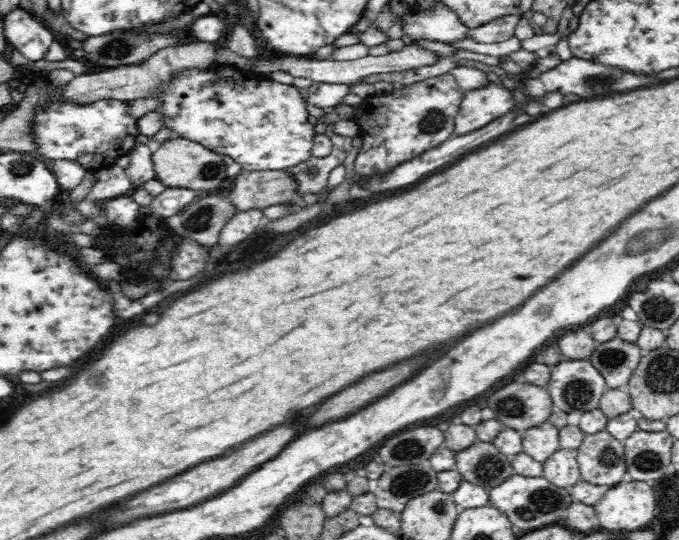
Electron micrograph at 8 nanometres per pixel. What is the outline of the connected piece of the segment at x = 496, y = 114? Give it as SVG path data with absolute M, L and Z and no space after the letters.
M490 82L485 87L465 91L459 112L453 120L451 136L467 135L484 128L492 120L504 117L515 105L517 103L512 99L512 89L508 89L508 86Z

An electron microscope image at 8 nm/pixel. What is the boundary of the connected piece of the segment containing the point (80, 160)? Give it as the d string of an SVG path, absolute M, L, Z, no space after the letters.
M65 98L49 101L46 108L39 103L34 105L35 116L30 118L32 128L32 139L34 139L34 151L38 153L38 157L45 162L55 160L72 160L84 167L86 172L99 172L104 167L109 167L116 163L118 158L127 155L135 147L135 138L140 134L138 130L138 121L141 117L131 115L129 106L130 100L102 99L88 104L74 104Z

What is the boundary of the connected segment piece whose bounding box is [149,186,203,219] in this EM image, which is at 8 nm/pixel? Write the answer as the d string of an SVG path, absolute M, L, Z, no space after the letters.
M168 186L164 192L160 192L152 199L149 207L154 216L165 219L180 213L187 204L194 202L201 194L203 193L199 190Z

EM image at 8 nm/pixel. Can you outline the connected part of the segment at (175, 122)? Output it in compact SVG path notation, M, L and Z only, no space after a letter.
M219 65L216 68L208 69L207 71L200 71L198 69L186 69L183 70L179 77L168 83L163 88L163 93L158 97L158 100L164 102L164 106L160 108L159 112L164 114L165 127L173 130L178 137L192 140L195 143L203 144L206 148L209 148L212 152L230 156L238 164L241 164L241 168L244 171L281 171L282 169L289 169L296 166L301 162L306 162L313 154L311 148L313 145L313 138L315 135L313 124L308 122L308 110L306 110L306 104L304 99L298 93L298 88L294 84L286 85L280 82L273 81L270 78L262 76L261 72L237 70L235 68L227 68L225 65Z

